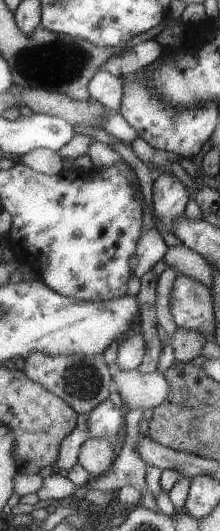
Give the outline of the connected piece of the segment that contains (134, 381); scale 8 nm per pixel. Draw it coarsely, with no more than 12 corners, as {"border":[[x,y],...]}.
{"border":[[116,369],[114,389],[129,407],[156,409],[172,392],[160,371]]}

